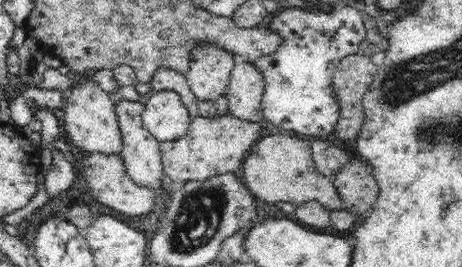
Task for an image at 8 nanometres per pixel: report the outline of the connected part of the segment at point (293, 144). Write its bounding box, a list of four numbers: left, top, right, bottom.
[238,132,342,212]

